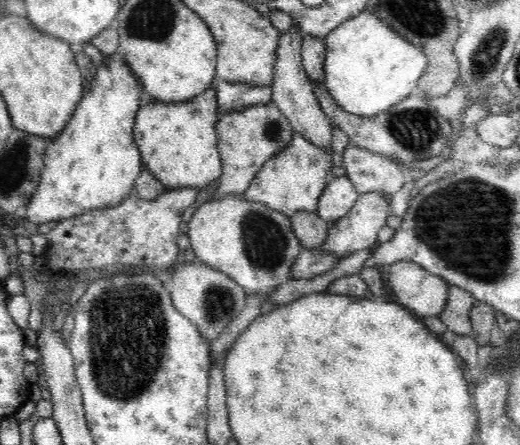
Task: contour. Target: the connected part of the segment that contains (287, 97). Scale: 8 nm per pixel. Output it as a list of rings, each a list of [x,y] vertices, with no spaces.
[[[299,26],[290,29],[287,33],[281,33],[277,44],[277,60],[273,70],[272,102],[280,109],[281,114],[288,118],[293,132],[304,136],[311,144],[333,154],[331,147],[330,118],[321,108],[320,102],[312,89],[309,75],[305,72],[302,63],[303,33]]]

